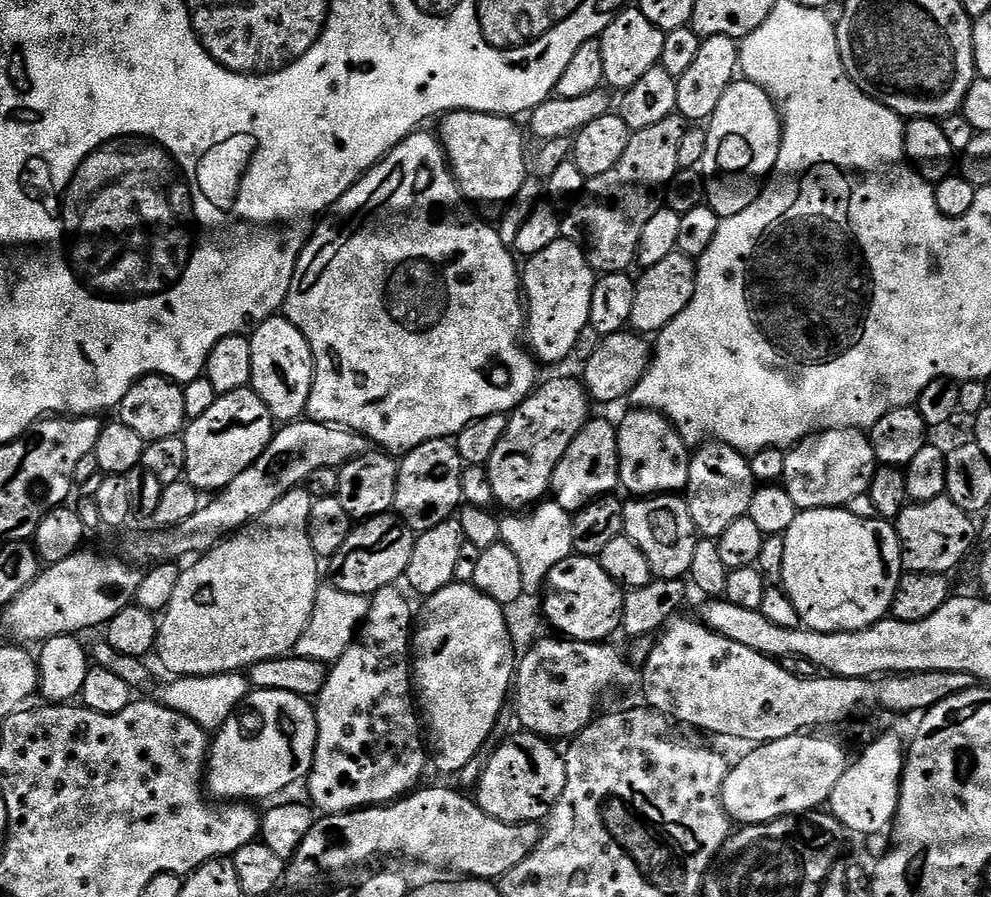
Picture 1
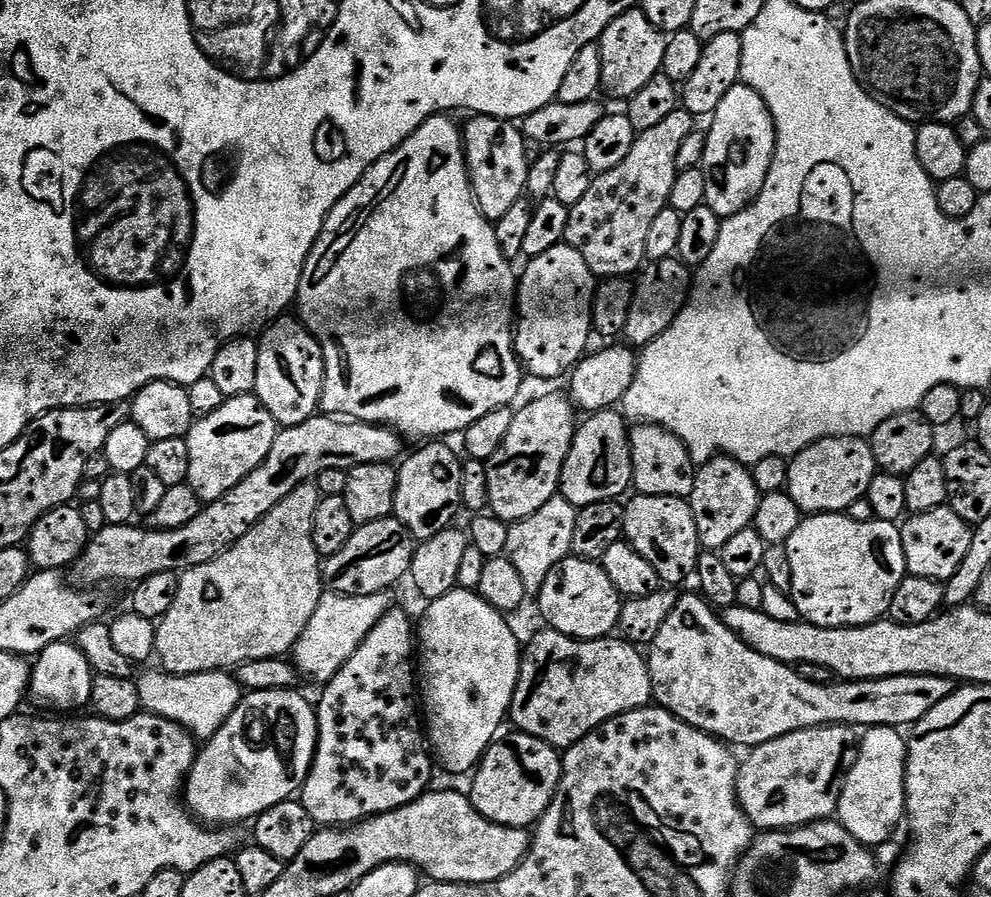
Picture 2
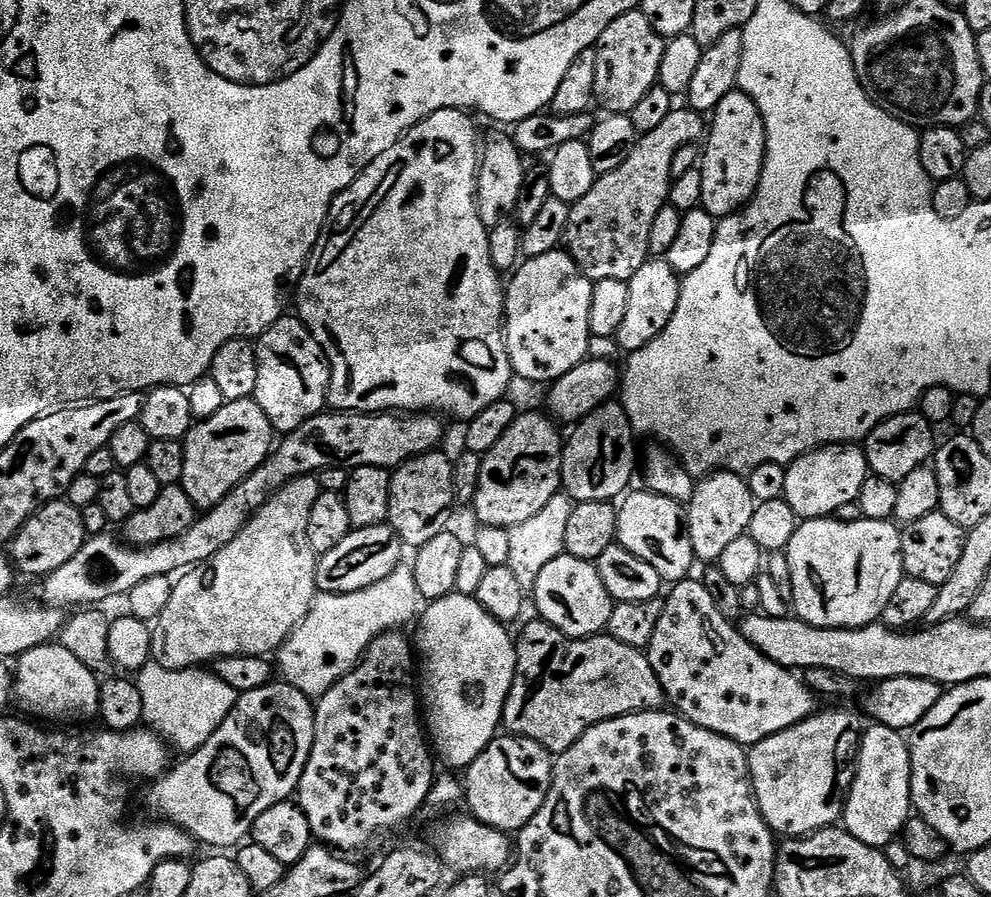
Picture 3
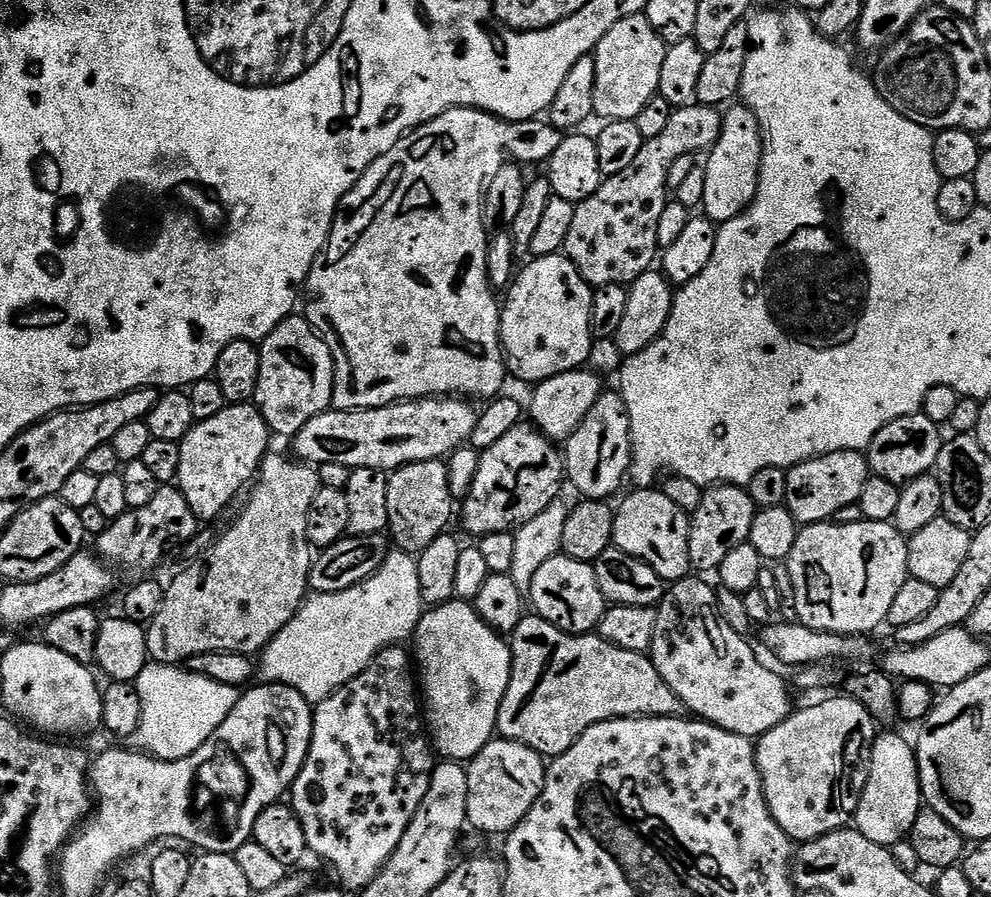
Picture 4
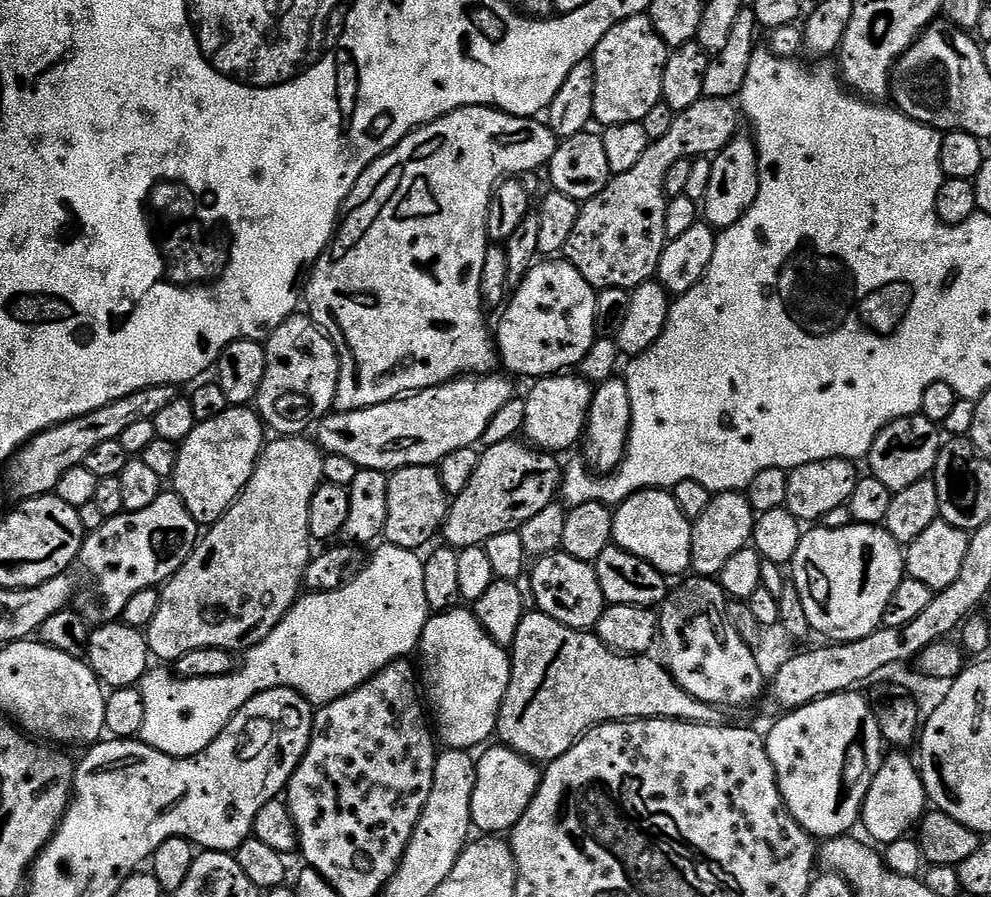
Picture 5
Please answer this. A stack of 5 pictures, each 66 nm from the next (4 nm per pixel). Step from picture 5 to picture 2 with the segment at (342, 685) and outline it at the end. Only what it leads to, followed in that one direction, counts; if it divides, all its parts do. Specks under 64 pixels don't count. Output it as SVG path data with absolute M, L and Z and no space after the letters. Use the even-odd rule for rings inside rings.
M388 592L366 594L365 596L337 596L325 594L318 602L318 610L314 610L314 618L302 630L302 638L298 638L295 648L290 656L296 666L296 671L301 677L309 676L317 680L320 686L328 683L346 666L346 662L362 646L366 634L374 630L376 623L387 614L390 607ZM163 670L155 671L137 679L141 707L156 716L182 725L200 740L212 737L225 724L242 699L240 685L227 671L186 676L176 676Z

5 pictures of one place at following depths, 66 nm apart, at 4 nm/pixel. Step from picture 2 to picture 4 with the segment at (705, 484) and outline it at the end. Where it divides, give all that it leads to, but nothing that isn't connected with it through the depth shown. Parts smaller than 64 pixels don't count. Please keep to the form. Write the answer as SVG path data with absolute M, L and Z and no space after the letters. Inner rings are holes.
M735 484L709 487L698 510L690 516L690 562L693 569L700 574L715 573L720 569L726 554L730 554L734 546L748 543L750 526L754 526L757 511L747 487Z

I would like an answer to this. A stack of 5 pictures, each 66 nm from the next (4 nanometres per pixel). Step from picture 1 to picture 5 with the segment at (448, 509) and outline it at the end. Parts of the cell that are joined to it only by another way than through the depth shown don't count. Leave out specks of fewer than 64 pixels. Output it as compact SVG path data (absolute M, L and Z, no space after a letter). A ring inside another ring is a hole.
M408 465L389 475L388 493L386 494L386 526L383 539L394 546L402 546L413 550L423 549L423 544L431 545L432 539L437 539L438 533L444 527L444 520L448 517L450 498L442 486L439 471L430 465Z

